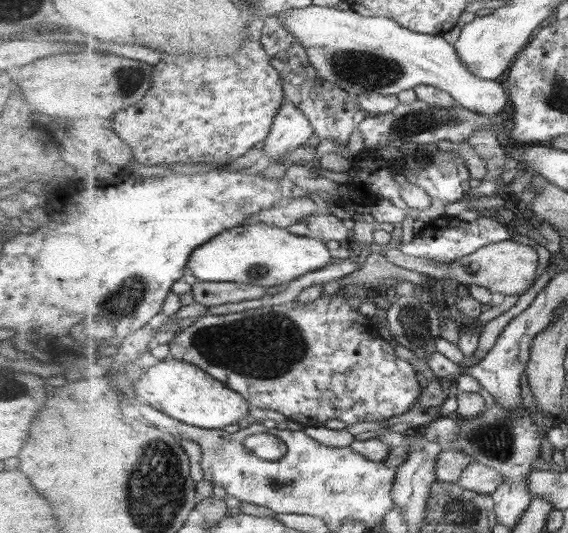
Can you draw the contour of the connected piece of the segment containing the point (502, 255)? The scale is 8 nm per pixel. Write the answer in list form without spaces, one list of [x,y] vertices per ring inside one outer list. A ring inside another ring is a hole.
[[[512,239],[490,244],[485,248],[475,251],[473,254],[461,257],[458,261],[451,264],[406,256],[399,247],[389,248],[385,244],[377,244],[376,242],[373,242],[369,246],[369,252],[381,252],[381,250],[385,250],[387,260],[401,268],[413,270],[438,279],[454,279],[460,283],[465,283],[469,287],[471,285],[479,285],[485,287],[489,292],[496,294],[498,298],[502,296],[522,295],[535,282],[533,280],[535,280],[537,264],[539,264],[539,254],[537,254],[535,247],[532,248]]]

